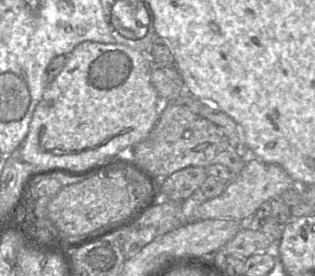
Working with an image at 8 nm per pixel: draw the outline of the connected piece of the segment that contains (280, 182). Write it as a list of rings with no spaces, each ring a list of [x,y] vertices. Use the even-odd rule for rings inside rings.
[[[246,156],[246,164],[240,174],[227,183],[223,193],[206,199],[193,210],[193,222],[207,219],[235,220],[246,223],[256,210],[267,201],[291,189],[295,184],[289,174],[279,165],[262,162]]]

